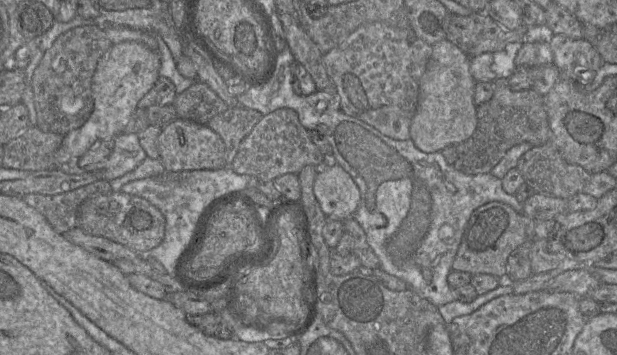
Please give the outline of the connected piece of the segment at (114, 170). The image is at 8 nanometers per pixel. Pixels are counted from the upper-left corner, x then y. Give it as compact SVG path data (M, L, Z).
M121 133L115 137L114 148L107 158L85 167L73 163L57 169L65 169L70 174L100 171L102 179L110 181L134 170L146 157L148 156L141 147L136 133Z

